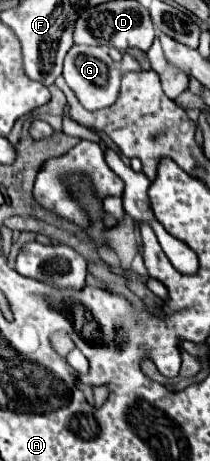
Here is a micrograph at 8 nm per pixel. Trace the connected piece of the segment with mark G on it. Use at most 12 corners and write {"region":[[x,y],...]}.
{"region":[[73,45],[63,77],[87,111],[115,103],[121,67],[105,47]]}

